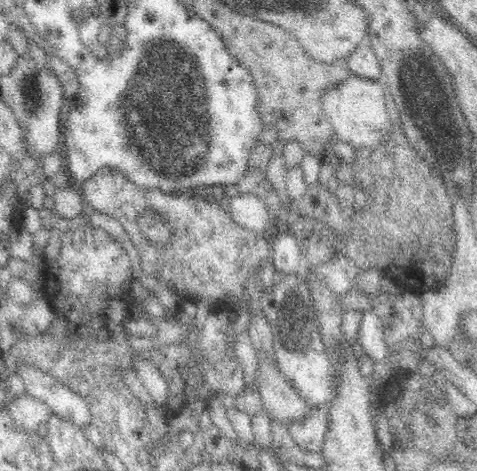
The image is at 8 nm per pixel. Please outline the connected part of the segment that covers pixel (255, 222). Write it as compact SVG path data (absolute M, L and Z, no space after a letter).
M260 193L237 195L230 198L228 212L232 220L241 227L267 234L275 223L268 210L269 203L260 199Z

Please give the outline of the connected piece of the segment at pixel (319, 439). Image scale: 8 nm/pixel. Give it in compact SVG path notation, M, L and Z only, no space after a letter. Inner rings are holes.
M328 405L312 407L300 420L285 424L292 441L308 453L321 453L328 428Z

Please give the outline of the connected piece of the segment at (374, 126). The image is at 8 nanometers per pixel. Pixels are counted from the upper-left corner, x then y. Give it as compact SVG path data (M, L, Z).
M348 76L344 82L322 94L320 106L340 143L350 144L354 149L360 147L369 149L387 137L388 116L384 106L384 94L378 82L358 76Z

